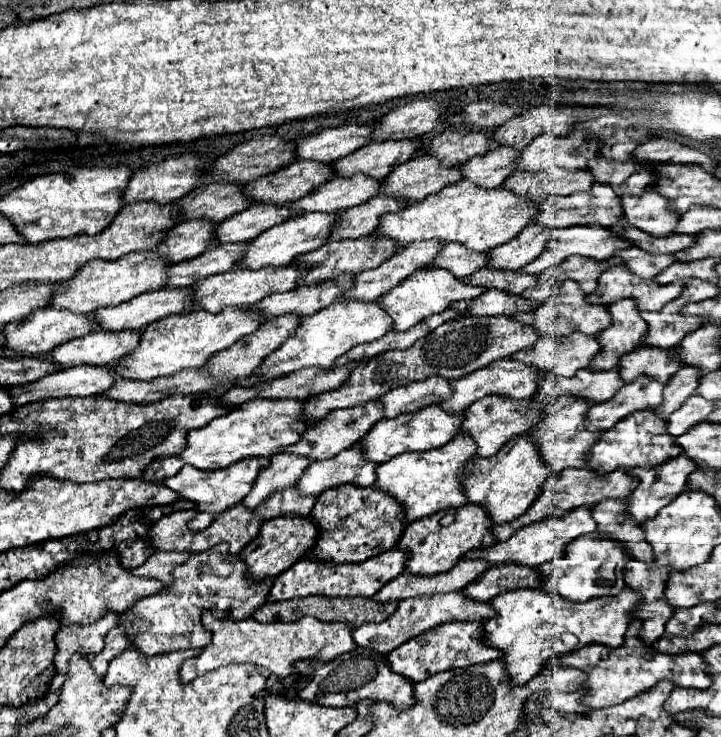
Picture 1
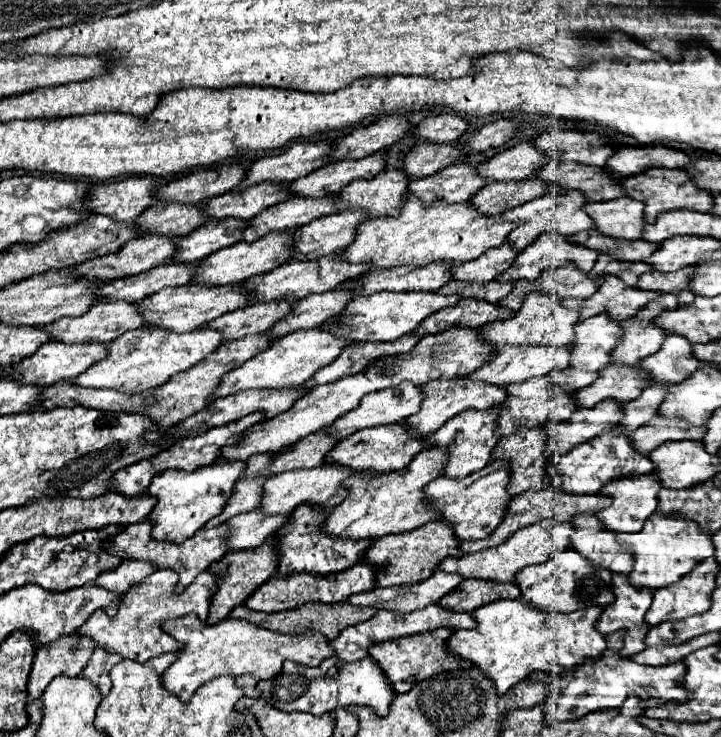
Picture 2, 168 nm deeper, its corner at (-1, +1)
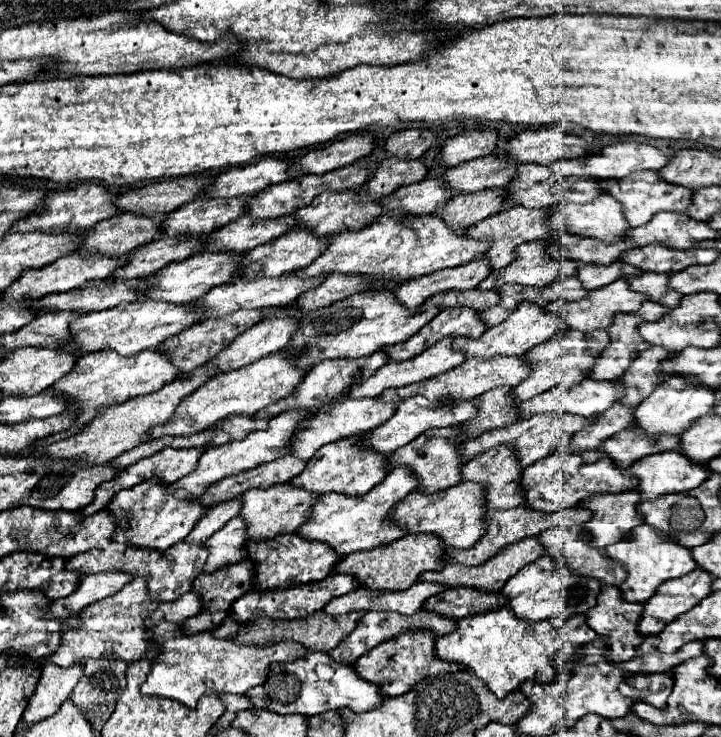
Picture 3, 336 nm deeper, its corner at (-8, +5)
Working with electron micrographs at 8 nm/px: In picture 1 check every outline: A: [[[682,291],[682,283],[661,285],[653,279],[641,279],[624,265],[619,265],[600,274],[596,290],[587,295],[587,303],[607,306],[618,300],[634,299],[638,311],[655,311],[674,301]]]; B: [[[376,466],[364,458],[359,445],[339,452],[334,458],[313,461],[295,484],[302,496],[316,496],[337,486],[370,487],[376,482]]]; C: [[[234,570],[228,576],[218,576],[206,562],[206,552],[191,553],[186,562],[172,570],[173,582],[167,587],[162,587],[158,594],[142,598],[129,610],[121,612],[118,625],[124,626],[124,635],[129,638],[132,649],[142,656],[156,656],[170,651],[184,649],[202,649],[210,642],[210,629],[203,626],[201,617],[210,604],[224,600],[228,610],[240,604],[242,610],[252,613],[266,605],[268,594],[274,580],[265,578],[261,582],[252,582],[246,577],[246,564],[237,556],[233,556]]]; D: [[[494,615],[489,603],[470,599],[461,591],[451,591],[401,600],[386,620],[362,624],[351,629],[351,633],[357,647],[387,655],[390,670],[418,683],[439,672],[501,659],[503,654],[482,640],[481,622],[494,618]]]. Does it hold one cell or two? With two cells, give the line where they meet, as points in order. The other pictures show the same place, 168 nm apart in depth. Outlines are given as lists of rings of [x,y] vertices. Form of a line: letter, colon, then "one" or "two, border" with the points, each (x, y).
A: one
B: one
C: one
D: two, border (480, 622), (456, 620), (441, 623), (411, 637), (386, 654)

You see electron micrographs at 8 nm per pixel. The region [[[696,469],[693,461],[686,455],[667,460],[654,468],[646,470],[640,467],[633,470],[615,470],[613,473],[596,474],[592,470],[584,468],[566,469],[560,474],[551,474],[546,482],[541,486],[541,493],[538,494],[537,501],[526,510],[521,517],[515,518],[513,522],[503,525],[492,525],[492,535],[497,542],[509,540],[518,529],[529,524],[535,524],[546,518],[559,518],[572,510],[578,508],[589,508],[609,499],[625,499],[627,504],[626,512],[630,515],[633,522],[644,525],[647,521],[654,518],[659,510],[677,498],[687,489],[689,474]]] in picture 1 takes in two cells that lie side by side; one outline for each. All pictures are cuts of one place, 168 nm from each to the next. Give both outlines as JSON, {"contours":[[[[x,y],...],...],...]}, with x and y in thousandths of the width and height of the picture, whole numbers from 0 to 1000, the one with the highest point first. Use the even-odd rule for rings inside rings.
{"contours":[[[[943,617],[925,624],[925,627],[906,638],[896,638],[888,634],[872,638],[874,647],[885,650],[885,659],[881,659],[874,673],[867,676],[870,684],[868,695],[874,699],[878,708],[885,712],[893,712],[897,707],[907,703],[907,699],[913,697],[915,691],[926,687],[939,673],[951,666],[956,643],[964,636],[964,630],[961,626],[957,626],[957,621],[951,620],[951,617]]],[[[810,635],[785,636],[777,643],[764,643],[757,654],[750,659],[750,669],[746,670],[745,680],[730,692],[723,701],[714,703],[712,708],[698,712],[682,712],[682,726],[689,735],[706,733],[718,718],[734,711],[742,711],[757,703],[775,703],[793,692],[802,689],[817,689],[845,677],[867,677],[874,673],[875,666],[885,659],[885,650],[874,647],[870,638],[853,638],[850,642],[827,643],[821,638]]]]}

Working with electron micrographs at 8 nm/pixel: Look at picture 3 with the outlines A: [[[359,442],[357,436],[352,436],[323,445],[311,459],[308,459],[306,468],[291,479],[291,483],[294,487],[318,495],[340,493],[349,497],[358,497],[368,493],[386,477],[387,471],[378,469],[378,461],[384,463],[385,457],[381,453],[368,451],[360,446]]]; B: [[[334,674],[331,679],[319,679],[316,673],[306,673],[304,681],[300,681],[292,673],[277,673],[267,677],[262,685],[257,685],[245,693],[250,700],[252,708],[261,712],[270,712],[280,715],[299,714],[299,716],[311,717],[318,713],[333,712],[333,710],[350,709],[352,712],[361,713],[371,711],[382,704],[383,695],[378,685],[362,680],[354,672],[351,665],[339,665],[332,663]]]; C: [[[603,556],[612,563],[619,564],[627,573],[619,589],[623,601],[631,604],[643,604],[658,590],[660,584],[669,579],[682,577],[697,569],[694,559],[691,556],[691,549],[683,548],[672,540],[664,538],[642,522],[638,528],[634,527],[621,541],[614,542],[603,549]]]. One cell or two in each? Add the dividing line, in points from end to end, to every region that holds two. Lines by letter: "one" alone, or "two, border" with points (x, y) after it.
A: one
B: one
C: one

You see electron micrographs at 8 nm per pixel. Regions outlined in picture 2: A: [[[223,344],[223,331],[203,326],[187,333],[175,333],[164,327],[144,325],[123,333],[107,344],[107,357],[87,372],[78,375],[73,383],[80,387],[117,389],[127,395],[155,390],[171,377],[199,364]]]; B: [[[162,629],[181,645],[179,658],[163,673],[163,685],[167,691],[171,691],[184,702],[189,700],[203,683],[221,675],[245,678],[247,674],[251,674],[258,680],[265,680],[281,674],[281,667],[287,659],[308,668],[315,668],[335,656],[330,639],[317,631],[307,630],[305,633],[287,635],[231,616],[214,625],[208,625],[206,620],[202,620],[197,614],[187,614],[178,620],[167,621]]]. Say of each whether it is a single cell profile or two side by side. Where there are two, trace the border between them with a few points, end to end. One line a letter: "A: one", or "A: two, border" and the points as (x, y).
A: one
B: one

